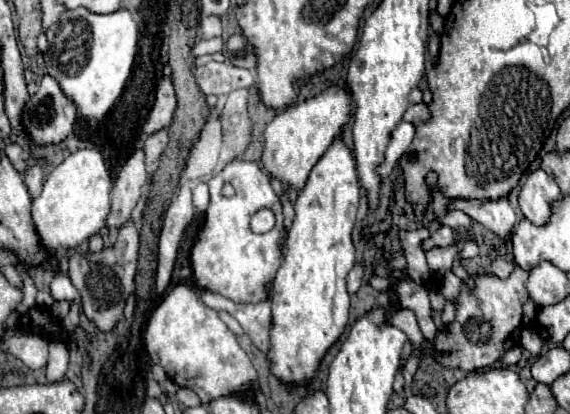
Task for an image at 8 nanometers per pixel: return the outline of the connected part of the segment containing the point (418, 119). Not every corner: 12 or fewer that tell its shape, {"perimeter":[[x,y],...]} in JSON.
{"perimeter":[[425,103],[411,105],[405,121],[419,125],[429,119]]}

